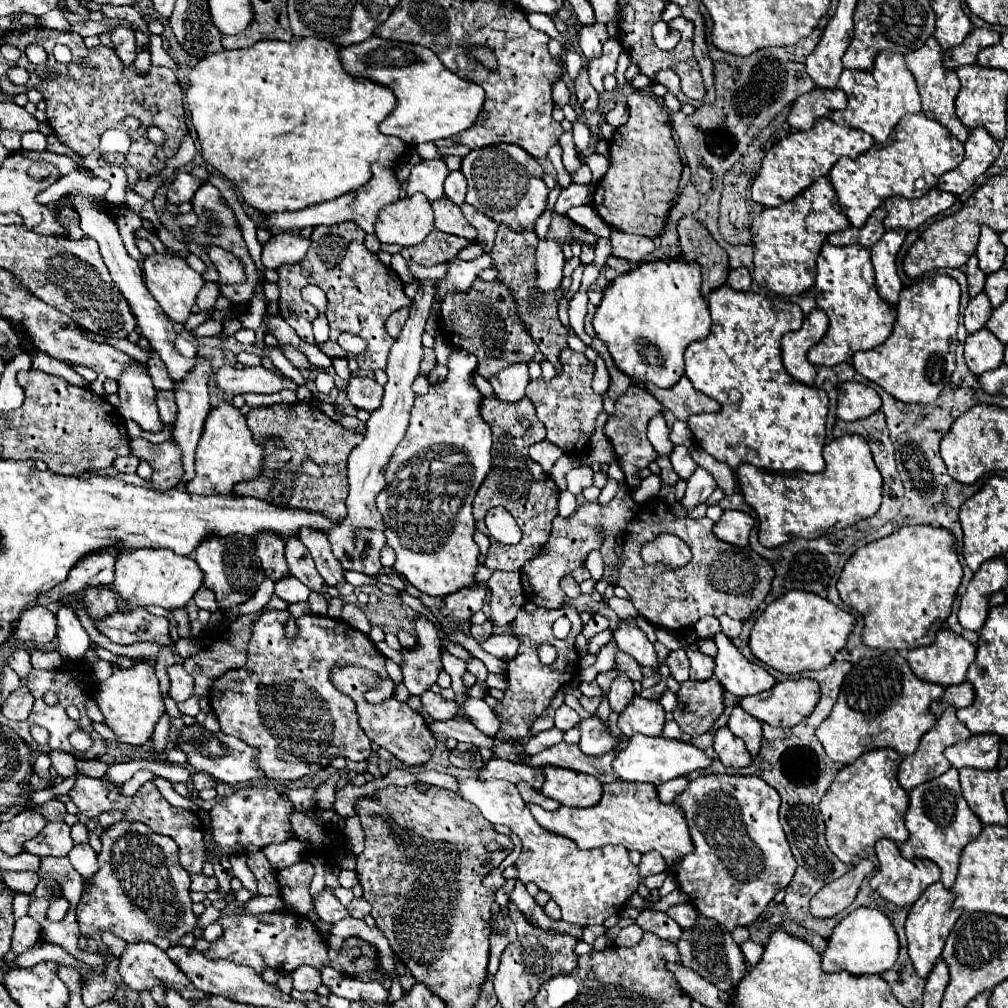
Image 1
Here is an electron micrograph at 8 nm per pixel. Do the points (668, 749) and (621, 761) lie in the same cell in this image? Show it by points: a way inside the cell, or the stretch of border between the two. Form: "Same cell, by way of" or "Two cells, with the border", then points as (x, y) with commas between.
Same cell, by way of (645, 753)

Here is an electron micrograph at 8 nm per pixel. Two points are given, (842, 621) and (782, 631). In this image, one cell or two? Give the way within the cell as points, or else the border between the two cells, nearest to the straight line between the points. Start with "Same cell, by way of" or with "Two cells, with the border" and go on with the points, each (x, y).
Same cell, by way of (812, 630)

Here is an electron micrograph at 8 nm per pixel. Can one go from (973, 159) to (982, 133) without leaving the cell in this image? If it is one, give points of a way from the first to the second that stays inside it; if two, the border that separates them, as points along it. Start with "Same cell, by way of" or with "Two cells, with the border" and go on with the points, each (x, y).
Same cell, by way of (978, 149)

